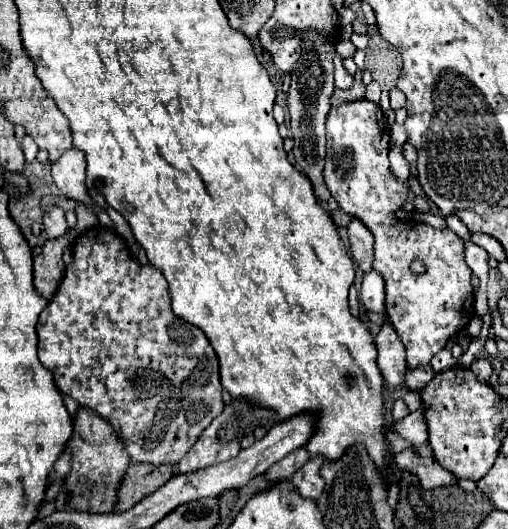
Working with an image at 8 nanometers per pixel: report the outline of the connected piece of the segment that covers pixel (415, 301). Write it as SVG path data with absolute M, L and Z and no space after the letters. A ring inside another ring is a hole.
M355 100L349 104L341 104L337 110L331 110L331 122L327 122L327 156L323 178L331 196L339 202L339 206L359 218L375 236L375 260L373 270L377 270L385 278L387 290L387 318L397 330L399 340L407 350L407 366L419 368L429 364L429 360L445 348L451 336L463 330L475 316L475 294L471 286L471 268L465 262L465 246L463 240L449 228L437 230L433 226L416 222L412 219L399 220L395 212L401 208L407 196L407 182L399 182L393 178L389 170L389 126L381 108L369 100ZM421 260L425 266L423 274L415 274L411 264Z

